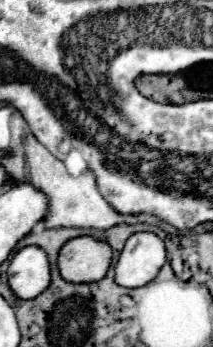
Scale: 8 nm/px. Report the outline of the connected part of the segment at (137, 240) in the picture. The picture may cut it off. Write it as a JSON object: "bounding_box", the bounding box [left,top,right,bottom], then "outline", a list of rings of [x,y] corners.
{"bounding_box":[116,231,166,287],"outline":[[[138,231],[128,237],[118,265],[116,265],[116,283],[122,287],[142,287],[150,283],[160,267],[166,263],[166,245],[164,241],[150,231]]]}

